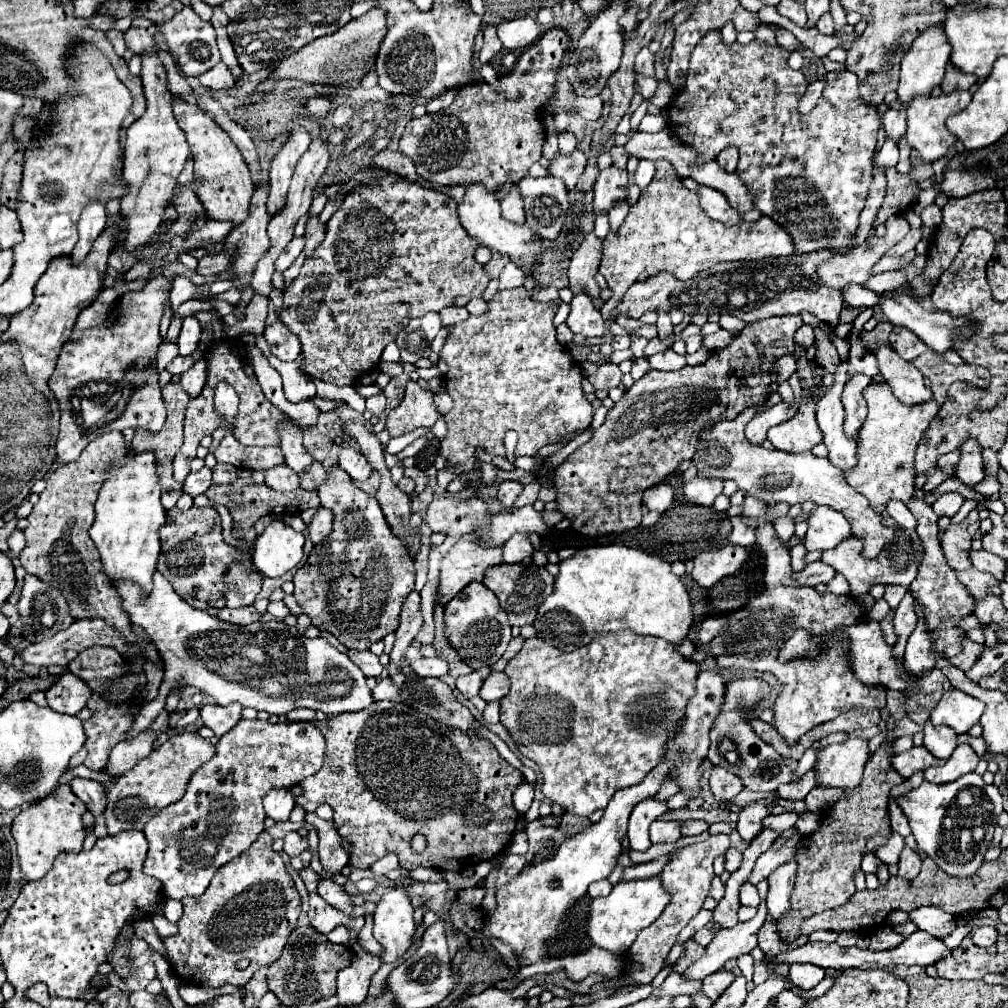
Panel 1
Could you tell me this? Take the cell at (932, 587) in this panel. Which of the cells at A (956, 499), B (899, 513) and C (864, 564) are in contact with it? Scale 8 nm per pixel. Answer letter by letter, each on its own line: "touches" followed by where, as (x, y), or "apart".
A: touches (934, 510)
B: touches (912, 515)
C: touches (922, 557)

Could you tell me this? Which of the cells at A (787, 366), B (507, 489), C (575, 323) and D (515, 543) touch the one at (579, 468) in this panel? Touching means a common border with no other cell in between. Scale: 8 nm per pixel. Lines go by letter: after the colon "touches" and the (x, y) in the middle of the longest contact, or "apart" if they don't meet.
A: touches (774, 364)
B: apart
C: apart
D: apart

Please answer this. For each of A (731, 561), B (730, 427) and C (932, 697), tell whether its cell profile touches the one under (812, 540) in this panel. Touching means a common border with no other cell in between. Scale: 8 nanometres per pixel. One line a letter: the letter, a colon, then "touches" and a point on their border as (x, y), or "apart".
A: apart
B: touches (842, 515)
C: apart

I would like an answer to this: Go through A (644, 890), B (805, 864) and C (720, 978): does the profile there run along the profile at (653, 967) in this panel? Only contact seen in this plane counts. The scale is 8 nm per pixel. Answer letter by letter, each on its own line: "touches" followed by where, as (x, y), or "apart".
A: touches (657, 917)
B: apart
C: apart

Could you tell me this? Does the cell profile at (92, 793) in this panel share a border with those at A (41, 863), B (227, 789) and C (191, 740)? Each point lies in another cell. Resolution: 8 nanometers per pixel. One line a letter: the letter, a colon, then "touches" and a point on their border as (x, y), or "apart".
A: touches (77, 797)
B: apart
C: touches (105, 803)

